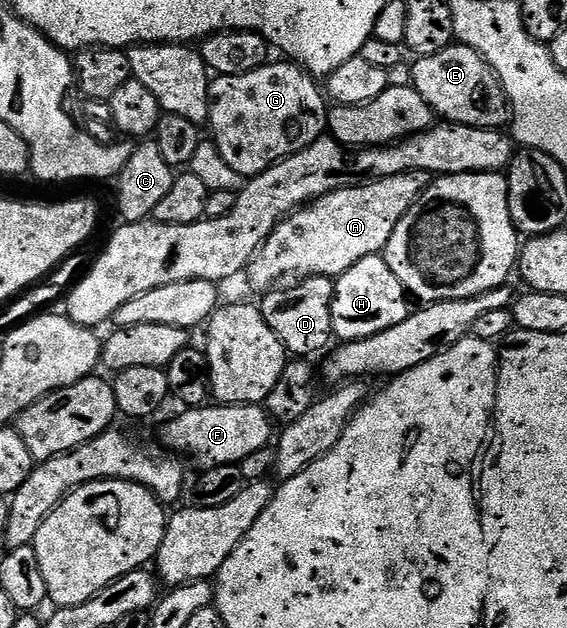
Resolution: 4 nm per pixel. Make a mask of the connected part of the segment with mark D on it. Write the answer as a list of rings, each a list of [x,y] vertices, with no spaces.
[[[311,275],[305,276],[303,279],[297,280],[292,284],[296,283],[297,285],[292,285],[289,289],[273,287],[267,290],[261,296],[264,298],[259,298],[258,304],[260,313],[264,316],[264,322],[268,324],[270,331],[274,331],[274,335],[278,335],[278,339],[283,343],[285,350],[293,358],[312,359],[315,358],[315,353],[321,352],[320,354],[323,354],[334,341],[334,334],[332,332],[332,300],[336,294],[336,283],[331,277],[314,277]]]

